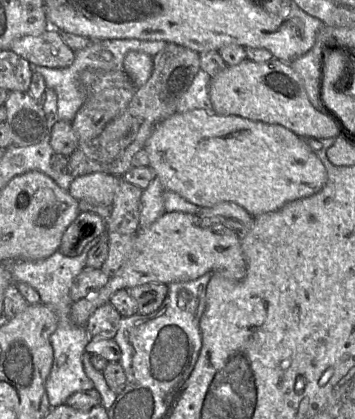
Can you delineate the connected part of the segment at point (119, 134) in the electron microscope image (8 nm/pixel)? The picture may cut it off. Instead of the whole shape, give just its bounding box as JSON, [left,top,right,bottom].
[69,44,200,177]

